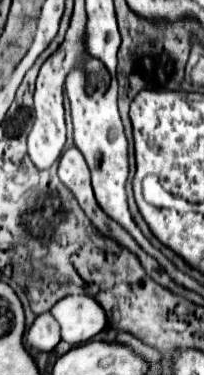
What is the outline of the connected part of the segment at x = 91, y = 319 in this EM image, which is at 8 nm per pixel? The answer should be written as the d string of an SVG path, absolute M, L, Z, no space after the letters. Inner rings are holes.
M71 295L61 299L53 305L51 315L61 327L61 339L71 347L91 341L107 325L103 309L87 295Z

